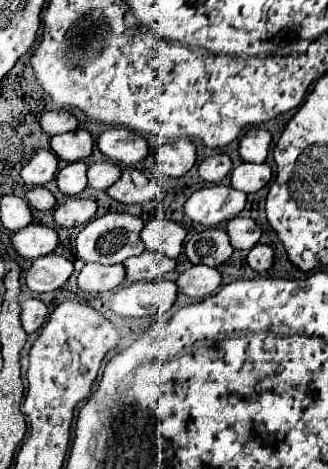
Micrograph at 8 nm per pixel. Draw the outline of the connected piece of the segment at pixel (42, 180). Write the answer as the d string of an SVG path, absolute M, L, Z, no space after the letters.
M37 149L29 163L21 169L21 179L25 181L27 187L35 185L45 185L55 177L57 171L57 155L45 149Z

